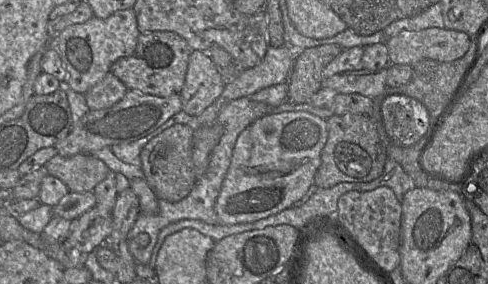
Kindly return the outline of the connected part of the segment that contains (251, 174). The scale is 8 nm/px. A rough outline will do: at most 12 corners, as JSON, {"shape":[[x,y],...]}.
{"shape":[[267,114],[235,143],[215,210],[252,223],[302,199],[326,120]]}

